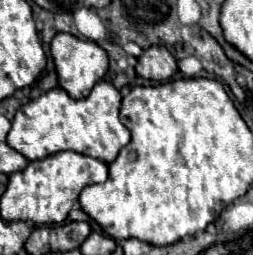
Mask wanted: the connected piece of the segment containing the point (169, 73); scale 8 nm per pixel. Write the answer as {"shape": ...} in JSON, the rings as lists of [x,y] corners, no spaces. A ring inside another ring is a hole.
{"shape":[[[153,45],[137,59],[137,73],[145,79],[165,81],[177,73],[177,59],[163,45]]]}

